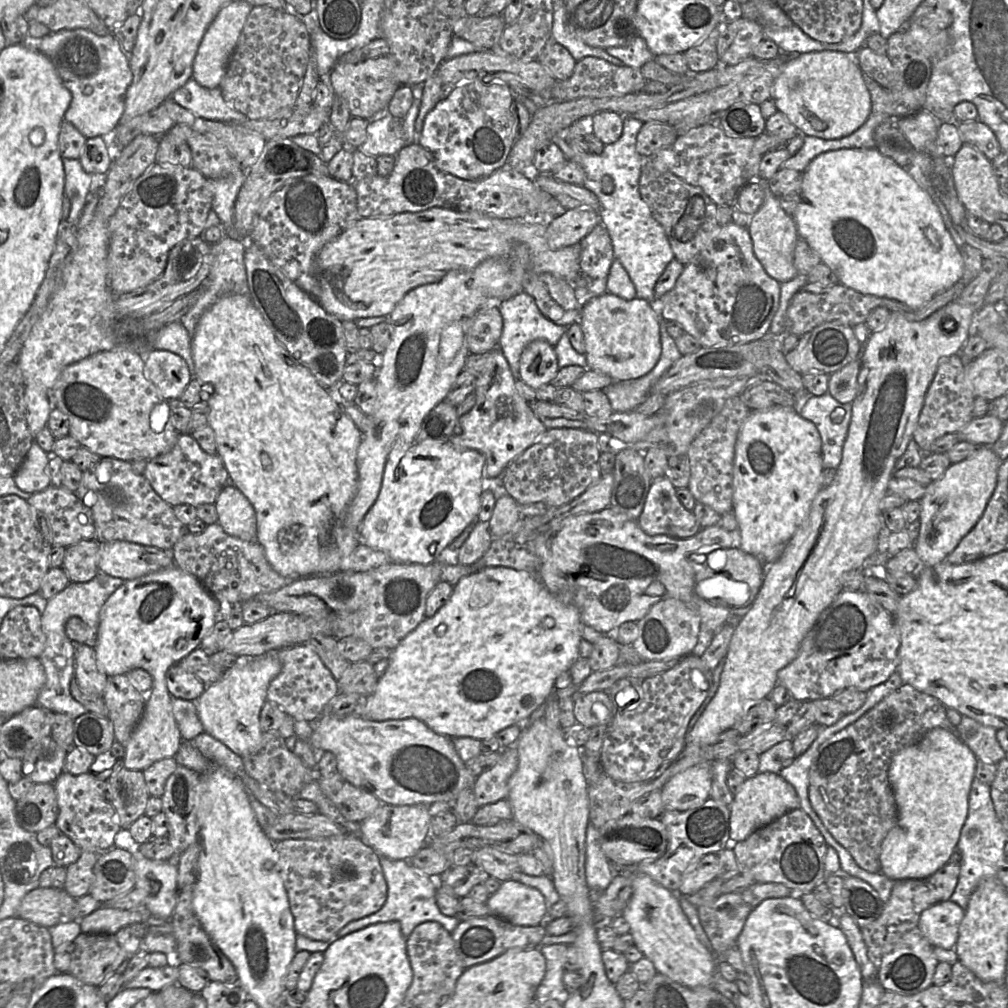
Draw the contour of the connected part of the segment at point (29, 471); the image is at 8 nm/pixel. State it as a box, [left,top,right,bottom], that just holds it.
[14,441,51,494]

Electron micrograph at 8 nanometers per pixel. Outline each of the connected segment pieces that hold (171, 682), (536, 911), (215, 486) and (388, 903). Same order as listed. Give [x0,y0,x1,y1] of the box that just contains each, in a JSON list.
[[165,664,204,701],[486,880,548,926],[143,434,229,507],[336,857,460,939]]

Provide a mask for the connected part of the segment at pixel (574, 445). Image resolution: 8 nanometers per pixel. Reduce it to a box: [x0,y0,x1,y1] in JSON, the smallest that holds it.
[502,429,602,507]

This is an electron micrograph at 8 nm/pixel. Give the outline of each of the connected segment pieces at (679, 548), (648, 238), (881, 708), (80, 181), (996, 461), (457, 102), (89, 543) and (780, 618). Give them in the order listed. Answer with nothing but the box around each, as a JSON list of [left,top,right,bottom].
[[532,507,741,635],[552,116,674,305],[809,684,955,873],[63,158,95,224],[913,446,1002,568],[417,81,517,180],[62,539,99,583],[686,301,977,745]]

